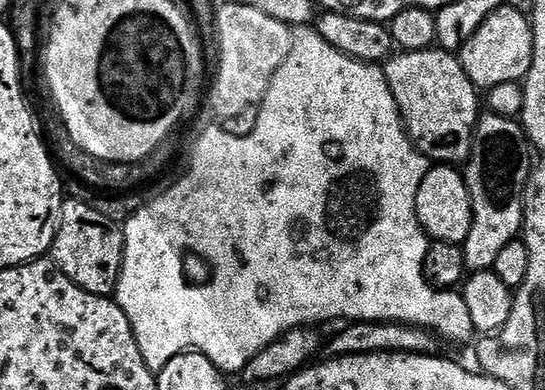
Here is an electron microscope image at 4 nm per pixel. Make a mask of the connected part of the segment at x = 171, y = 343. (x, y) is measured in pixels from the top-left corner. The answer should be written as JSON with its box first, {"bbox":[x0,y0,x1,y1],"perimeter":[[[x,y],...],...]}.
{"bbox":[115,26,474,373],"perimeter":[[[316,26],[294,27],[292,33],[293,44],[283,65],[279,65],[275,77],[271,77],[265,100],[259,104],[256,112],[257,124],[253,132],[250,135],[232,135],[221,127],[207,128],[193,147],[194,161],[205,164],[202,167],[197,163],[191,164],[189,172],[170,191],[162,190],[158,199],[150,199],[146,207],[139,209],[135,217],[123,224],[125,252],[115,298],[123,313],[127,313],[127,321],[131,321],[131,329],[135,333],[139,353],[143,353],[143,361],[147,361],[154,373],[159,372],[159,365],[165,366],[177,354],[185,352],[205,355],[222,373],[241,373],[257,351],[271,345],[271,341],[280,335],[296,327],[322,325],[332,319],[355,323],[409,323],[413,327],[426,327],[446,344],[465,343],[469,338],[474,338],[467,301],[463,301],[456,290],[432,287],[425,277],[425,258],[431,240],[421,228],[415,209],[415,197],[419,197],[419,185],[423,185],[423,177],[429,172],[431,163],[405,132],[405,123],[401,120],[395,97],[385,80],[384,70],[380,66],[359,63],[339,53],[339,49],[323,41]]]}

